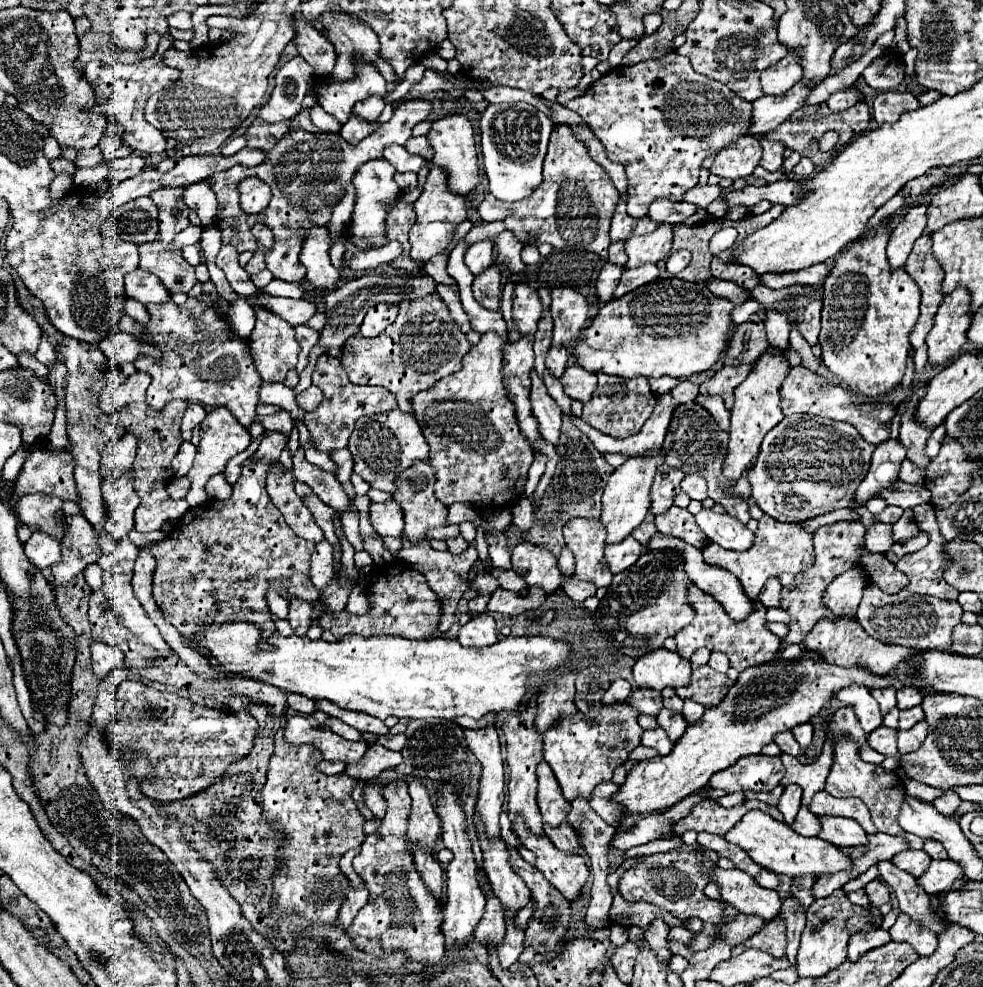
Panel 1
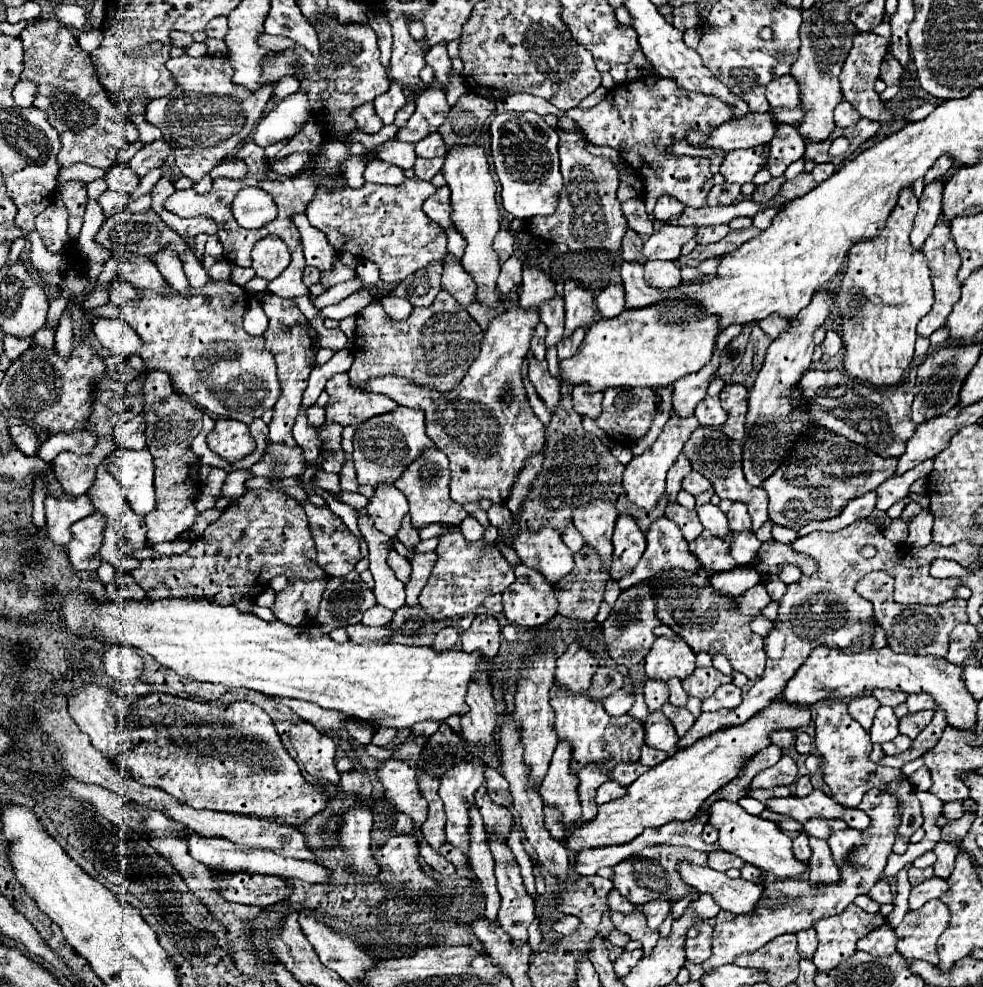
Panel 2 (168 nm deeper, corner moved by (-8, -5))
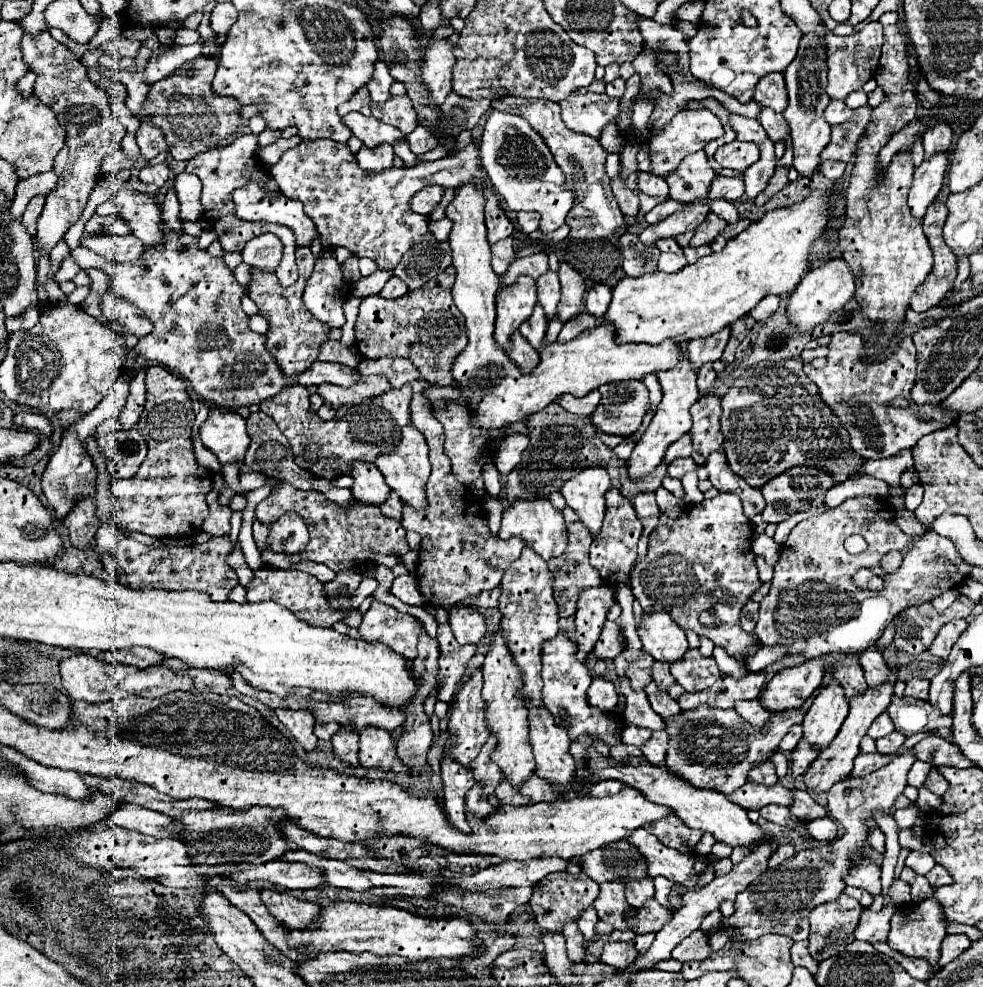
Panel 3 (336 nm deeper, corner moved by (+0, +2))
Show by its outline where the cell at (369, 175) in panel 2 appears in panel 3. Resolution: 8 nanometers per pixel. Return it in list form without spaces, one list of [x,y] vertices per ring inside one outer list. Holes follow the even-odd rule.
[[[388,143],[384,145],[378,145],[374,149],[368,149],[368,147],[362,147],[358,153],[358,165],[366,171],[372,171],[372,173],[378,173],[378,171],[384,171],[392,165],[392,159],[394,159],[394,153],[392,153],[392,147]]]

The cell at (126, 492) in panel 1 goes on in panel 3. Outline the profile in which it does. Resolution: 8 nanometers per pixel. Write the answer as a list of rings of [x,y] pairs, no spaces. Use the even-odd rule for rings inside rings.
[[[138,427],[118,429],[104,437],[96,437],[112,477],[134,477],[140,463],[146,459],[148,447]]]

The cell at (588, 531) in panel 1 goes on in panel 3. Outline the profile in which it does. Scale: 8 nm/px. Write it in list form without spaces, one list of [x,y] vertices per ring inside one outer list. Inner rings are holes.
[[[602,465],[586,467],[572,479],[568,479],[560,493],[566,503],[578,513],[580,521],[598,535],[604,519],[604,493],[610,489],[610,477]]]

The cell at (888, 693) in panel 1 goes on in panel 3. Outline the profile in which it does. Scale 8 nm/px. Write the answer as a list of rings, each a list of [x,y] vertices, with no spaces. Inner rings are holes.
[[[876,645],[868,647],[862,655],[860,655],[860,663],[862,663],[862,669],[866,673],[866,683],[868,687],[878,687],[878,683],[884,683],[886,681],[886,675],[890,673],[884,659],[882,659],[882,653],[876,649]]]

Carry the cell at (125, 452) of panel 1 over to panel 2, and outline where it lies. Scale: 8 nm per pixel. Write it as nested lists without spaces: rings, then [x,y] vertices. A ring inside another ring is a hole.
[[[142,414],[136,418],[118,424],[116,428],[116,444],[118,448],[130,448],[130,450],[144,450],[146,448],[146,436],[144,436],[144,422]]]

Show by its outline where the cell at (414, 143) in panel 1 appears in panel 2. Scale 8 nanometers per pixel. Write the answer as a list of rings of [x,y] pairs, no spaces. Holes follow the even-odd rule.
[[[438,132],[428,134],[424,140],[420,140],[416,144],[416,154],[420,158],[436,158],[436,156],[444,156],[446,154],[446,144],[442,142],[442,136]]]

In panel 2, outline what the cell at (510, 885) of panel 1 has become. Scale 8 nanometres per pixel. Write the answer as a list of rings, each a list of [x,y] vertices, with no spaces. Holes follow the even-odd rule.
[[[478,788],[476,794],[476,806],[484,818],[484,828],[490,836],[510,836],[512,830],[512,814],[508,812],[508,808],[498,806],[494,802],[490,802],[490,798],[486,798],[486,788]]]

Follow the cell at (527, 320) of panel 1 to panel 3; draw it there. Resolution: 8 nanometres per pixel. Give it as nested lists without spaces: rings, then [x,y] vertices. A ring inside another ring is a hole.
[[[536,253],[536,255],[512,261],[508,271],[506,271],[506,275],[502,275],[502,283],[504,285],[512,285],[518,275],[530,275],[532,279],[538,279],[546,271],[548,271],[548,257],[546,257],[546,253]]]

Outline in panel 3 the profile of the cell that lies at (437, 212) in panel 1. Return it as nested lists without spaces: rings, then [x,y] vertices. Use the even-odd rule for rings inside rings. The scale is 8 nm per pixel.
[[[428,185],[424,189],[420,189],[412,199],[410,199],[410,207],[414,213],[420,215],[430,215],[432,209],[440,203],[442,199],[442,187],[440,185]]]

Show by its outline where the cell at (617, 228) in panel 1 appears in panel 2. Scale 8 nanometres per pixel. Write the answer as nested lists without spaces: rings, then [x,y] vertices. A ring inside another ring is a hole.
[[[628,228],[624,234],[624,240],[622,240],[622,258],[628,262],[630,260],[642,260],[642,254],[640,254],[642,244],[644,244],[642,236]]]

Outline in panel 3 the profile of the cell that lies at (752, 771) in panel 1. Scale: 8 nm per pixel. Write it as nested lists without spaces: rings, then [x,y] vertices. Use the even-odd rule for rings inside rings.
[[[776,751],[776,753],[772,755],[772,759],[774,759],[774,767],[776,767],[776,773],[778,773],[780,777],[784,777],[784,775],[788,773],[788,769],[790,769],[790,763],[788,763],[786,755],[784,755],[782,751]]]

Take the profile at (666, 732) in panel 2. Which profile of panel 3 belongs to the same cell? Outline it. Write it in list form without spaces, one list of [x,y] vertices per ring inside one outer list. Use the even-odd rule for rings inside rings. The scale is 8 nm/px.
[[[620,677],[620,693],[624,695],[624,719],[652,731],[664,729],[664,719],[650,707],[644,691],[634,691],[626,677]]]

